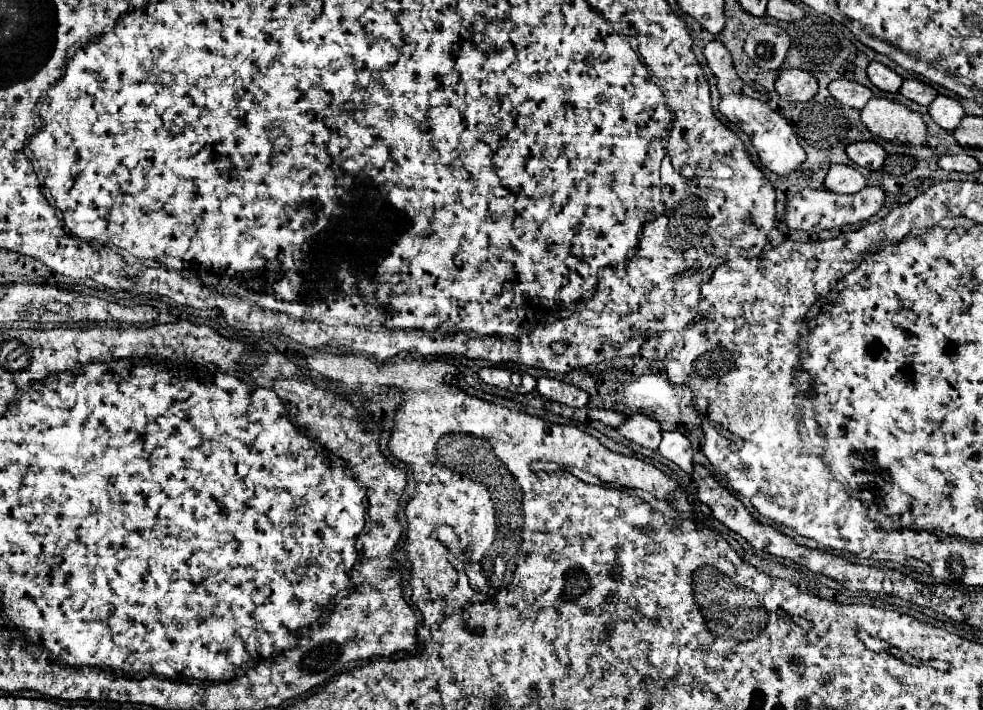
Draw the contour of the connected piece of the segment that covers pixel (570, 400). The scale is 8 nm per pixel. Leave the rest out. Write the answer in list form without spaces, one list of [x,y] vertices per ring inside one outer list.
[[[538,378],[538,384],[536,384],[536,390],[554,400],[554,402],[560,402],[560,404],[566,404],[566,406],[574,406],[574,408],[580,408],[580,406],[586,406],[588,404],[588,392],[572,386],[572,384],[566,384],[566,382],[560,382],[556,378]]]

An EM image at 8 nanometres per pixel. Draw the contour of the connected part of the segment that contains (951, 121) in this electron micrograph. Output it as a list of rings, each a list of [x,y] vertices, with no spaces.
[[[940,94],[940,96],[930,104],[930,116],[932,116],[932,120],[934,120],[940,128],[952,132],[952,130],[960,124],[960,120],[964,118],[964,108],[960,106],[958,100]]]

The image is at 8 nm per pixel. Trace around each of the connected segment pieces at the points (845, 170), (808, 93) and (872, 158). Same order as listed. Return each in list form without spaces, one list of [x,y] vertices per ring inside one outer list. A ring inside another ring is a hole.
[[[830,166],[824,186],[836,194],[856,194],[866,186],[866,178],[852,166]]]
[[[782,70],[776,80],[776,92],[786,102],[808,102],[818,92],[818,82],[806,70]]]
[[[854,142],[846,146],[846,154],[848,158],[868,170],[880,170],[886,158],[886,152],[880,144],[876,142]]]

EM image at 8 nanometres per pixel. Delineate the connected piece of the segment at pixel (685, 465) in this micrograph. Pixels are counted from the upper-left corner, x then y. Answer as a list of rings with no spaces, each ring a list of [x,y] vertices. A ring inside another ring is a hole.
[[[662,432],[662,442],[658,446],[658,452],[680,466],[684,472],[692,472],[692,444],[690,440],[680,432]]]

